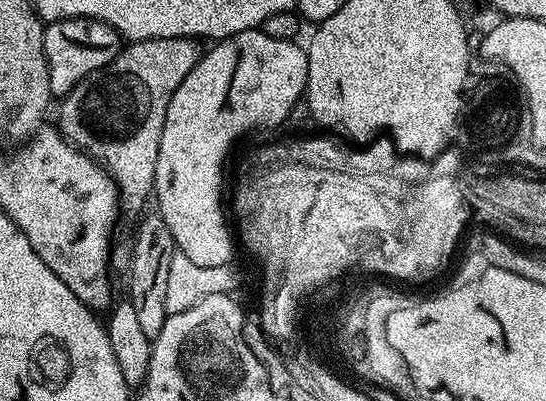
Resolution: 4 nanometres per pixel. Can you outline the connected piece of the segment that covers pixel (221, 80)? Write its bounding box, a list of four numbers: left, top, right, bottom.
[153,30,307,266]

